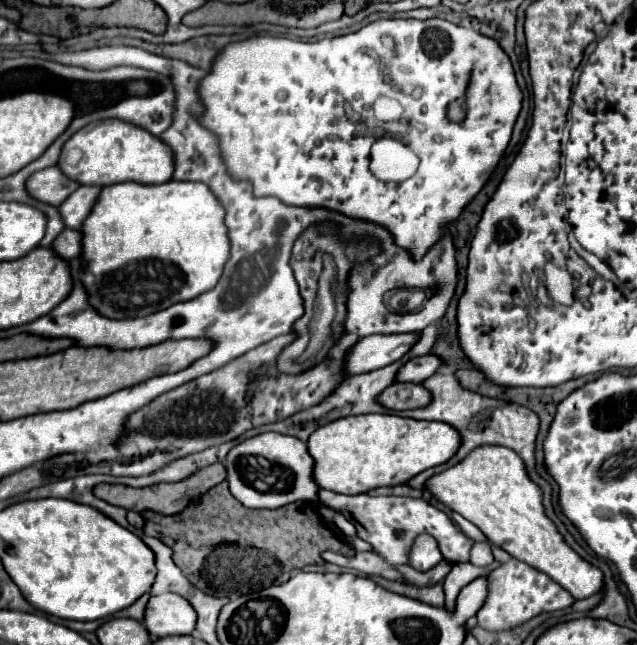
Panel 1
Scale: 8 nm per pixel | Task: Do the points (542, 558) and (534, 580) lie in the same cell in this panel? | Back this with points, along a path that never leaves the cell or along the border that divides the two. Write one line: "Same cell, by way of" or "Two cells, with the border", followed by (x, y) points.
Two cells, with the border (512, 557), (540, 570), (543, 574), (549, 576), (551, 580), (557, 582), (559, 586), (565, 588), (576, 599)

